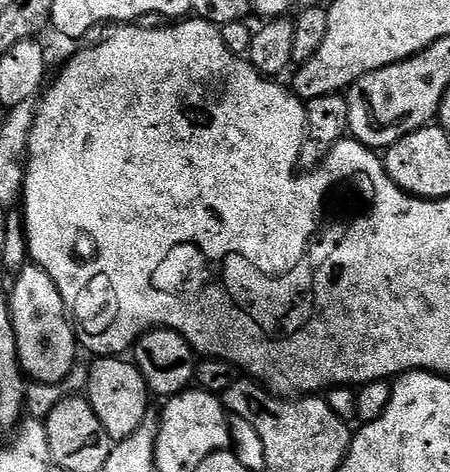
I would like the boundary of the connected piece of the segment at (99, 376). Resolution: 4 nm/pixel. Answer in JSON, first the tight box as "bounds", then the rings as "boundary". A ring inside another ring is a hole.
{"bounds":[85,357,152,440],"boundary":[[[98,357],[93,361],[95,363],[88,367],[85,398],[89,399],[92,409],[96,409],[96,417],[100,417],[100,425],[108,429],[111,440],[132,437],[151,410],[152,395],[140,369],[126,357]]]}

